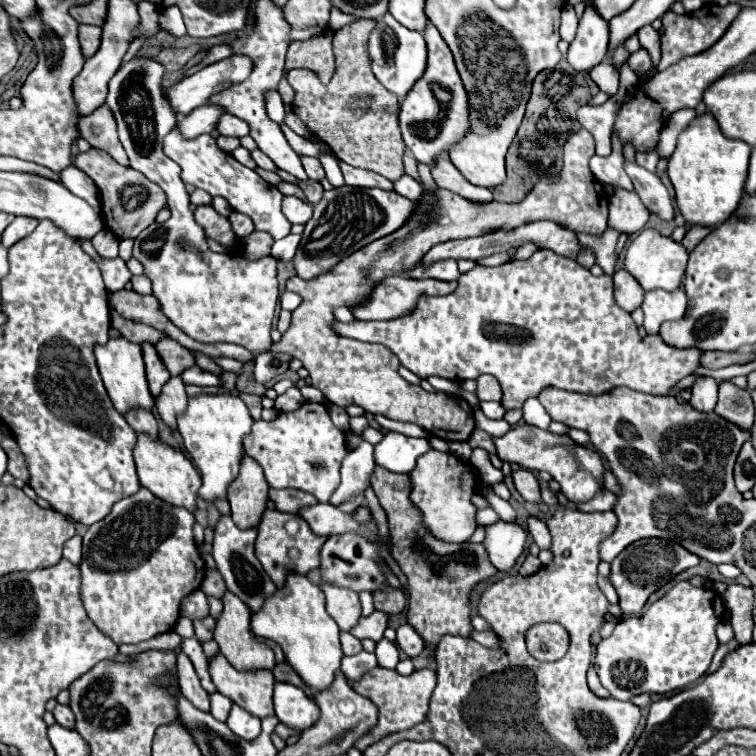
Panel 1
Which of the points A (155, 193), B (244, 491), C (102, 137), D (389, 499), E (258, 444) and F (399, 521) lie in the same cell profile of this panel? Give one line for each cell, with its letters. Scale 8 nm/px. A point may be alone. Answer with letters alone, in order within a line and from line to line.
A
B
C
D F
E

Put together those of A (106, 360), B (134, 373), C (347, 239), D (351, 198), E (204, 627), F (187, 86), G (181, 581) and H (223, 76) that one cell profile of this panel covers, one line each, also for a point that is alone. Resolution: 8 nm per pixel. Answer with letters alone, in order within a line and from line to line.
A B
C D
E
F H
G

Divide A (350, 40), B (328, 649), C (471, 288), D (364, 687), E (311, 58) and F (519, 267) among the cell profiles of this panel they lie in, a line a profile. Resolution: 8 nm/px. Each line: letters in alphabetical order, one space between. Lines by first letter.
A
B
C F
D
E

